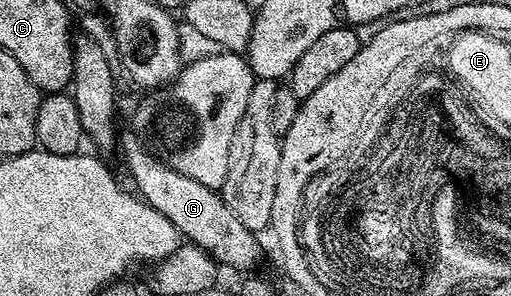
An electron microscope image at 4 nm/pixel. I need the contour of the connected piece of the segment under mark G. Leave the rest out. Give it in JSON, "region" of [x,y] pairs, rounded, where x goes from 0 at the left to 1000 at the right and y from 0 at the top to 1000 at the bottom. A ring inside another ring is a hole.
{"region":[[[252,449],[254,456],[241,453],[235,470],[235,510],[239,497],[239,537],[247,547],[247,578],[254,588],[254,605],[262,615],[260,642],[268,649],[268,655],[290,689],[297,706],[305,706],[313,720],[321,720],[321,733],[329,733],[329,747],[337,747],[337,760],[344,760],[344,774],[348,777],[350,797],[358,811],[370,814],[374,824],[389,834],[391,845],[401,848],[407,861],[413,865],[421,878],[427,895],[438,895],[444,889],[450,902],[460,902],[466,916],[481,916],[487,919],[491,909],[487,902],[497,902],[505,885],[513,875],[513,834],[505,824],[507,797],[499,791],[495,780],[487,780],[479,760],[472,757],[470,740],[462,733],[462,720],[454,720],[454,706],[446,706],[446,693],[434,676],[432,655],[421,635],[409,632],[407,625],[391,625],[391,611],[376,611],[376,598],[360,598],[360,584],[344,584],[344,571],[337,571],[329,557],[321,557],[315,537],[309,534],[307,524],[301,520],[299,507],[268,453]]]}

